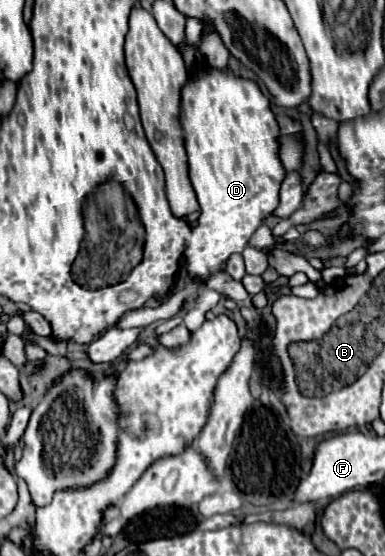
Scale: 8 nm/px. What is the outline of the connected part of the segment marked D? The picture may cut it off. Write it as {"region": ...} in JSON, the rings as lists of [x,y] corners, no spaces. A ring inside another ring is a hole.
{"region":[[[211,67],[199,75],[191,75],[183,87],[181,123],[189,155],[189,177],[201,205],[199,225],[193,227],[193,235],[185,247],[185,257],[189,261],[189,275],[207,279],[217,269],[225,269],[225,261],[231,253],[241,253],[247,247],[249,237],[261,225],[263,217],[269,217],[279,205],[279,185],[285,177],[285,169],[277,153],[279,125],[271,113],[269,99],[253,81],[235,77],[231,71],[217,71]]]}

